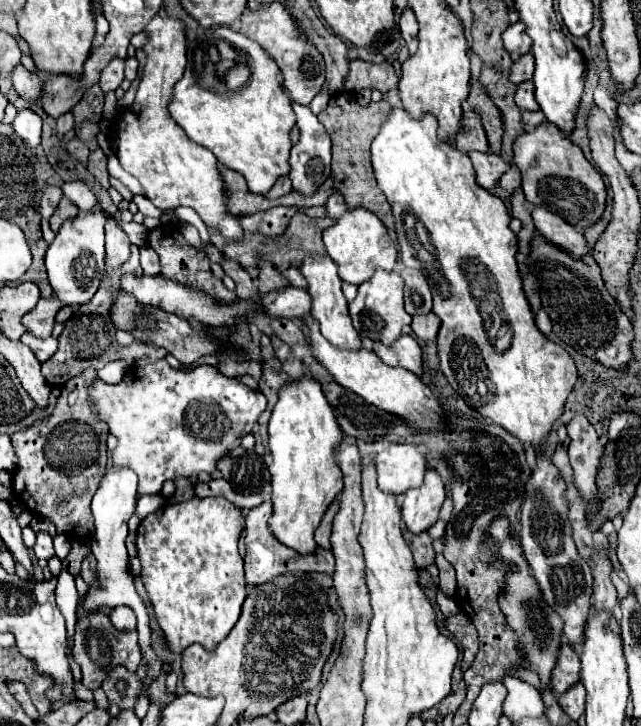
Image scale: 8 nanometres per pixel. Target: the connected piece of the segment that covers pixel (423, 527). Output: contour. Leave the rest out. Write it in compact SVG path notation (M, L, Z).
M428 469L424 475L424 483L416 489L406 491L406 499L400 507L402 521L412 533L428 531L436 521L440 507L446 499L444 483L434 469Z

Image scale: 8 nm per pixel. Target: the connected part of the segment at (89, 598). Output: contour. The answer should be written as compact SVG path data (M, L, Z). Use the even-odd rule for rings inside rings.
M112 467L94 499L92 499L92 515L96 519L96 533L94 533L94 541L92 541L92 553L96 555L96 587L88 587L86 595L82 597L82 607L78 609L78 615L92 615L96 611L100 611L102 607L108 607L108 609L114 609L118 605L128 605L134 609L136 617L138 617L138 635L140 635L140 651L142 651L142 663L146 665L146 689L148 685L160 675L162 671L162 659L158 657L158 653L154 651L152 647L152 633L150 633L150 627L148 627L148 611L146 611L146 605L142 603L140 595L136 593L134 589L134 581L132 581L132 575L128 573L128 551L126 551L126 537L128 537L128 519L130 515L134 513L136 509L136 483L138 483L138 477L134 475L132 469L116 469Z

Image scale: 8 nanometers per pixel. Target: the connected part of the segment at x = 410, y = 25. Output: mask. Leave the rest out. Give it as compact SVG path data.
M406 7L402 11L398 25L400 25L400 33L402 33L402 37L404 37L406 45L408 45L408 51L414 55L416 49L418 49L418 21L416 21L410 7Z

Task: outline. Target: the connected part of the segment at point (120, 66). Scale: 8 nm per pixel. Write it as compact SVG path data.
M112 59L108 67L100 75L100 89L104 93L116 91L124 81L124 61L122 59Z

